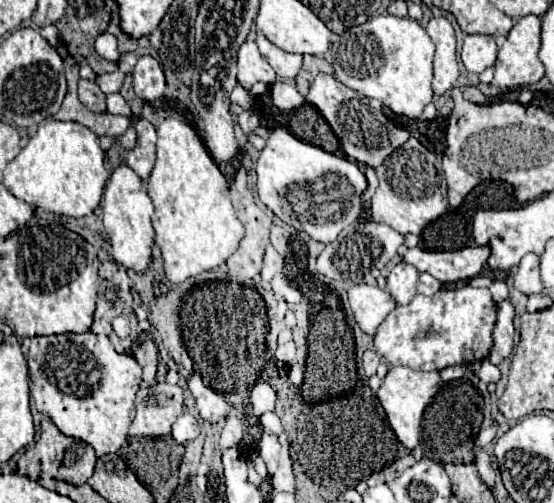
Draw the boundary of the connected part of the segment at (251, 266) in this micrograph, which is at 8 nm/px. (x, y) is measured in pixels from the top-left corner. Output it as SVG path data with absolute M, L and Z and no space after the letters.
M242 166L237 170L233 182L230 184L231 200L237 212L237 218L241 220L241 224L245 226L245 236L237 248L237 252L227 260L229 266L229 274L237 280L237 278L251 278L251 274L255 276L261 270L261 260L265 254L265 246L269 244L269 228L271 228L271 218L255 204L253 194L247 190L247 174Z

